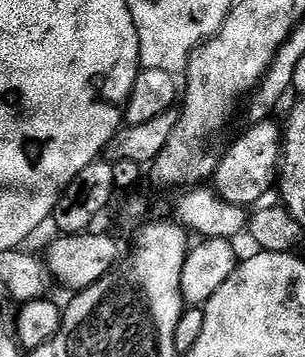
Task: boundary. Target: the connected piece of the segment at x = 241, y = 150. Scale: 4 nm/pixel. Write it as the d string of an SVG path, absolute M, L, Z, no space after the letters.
M256 123L228 152L219 156L216 170L214 172L214 190L220 198L227 203L233 203L239 207L248 209L259 204L260 199L268 190L275 188L278 183L278 172L280 170L280 156L282 154L282 127L276 123Z

